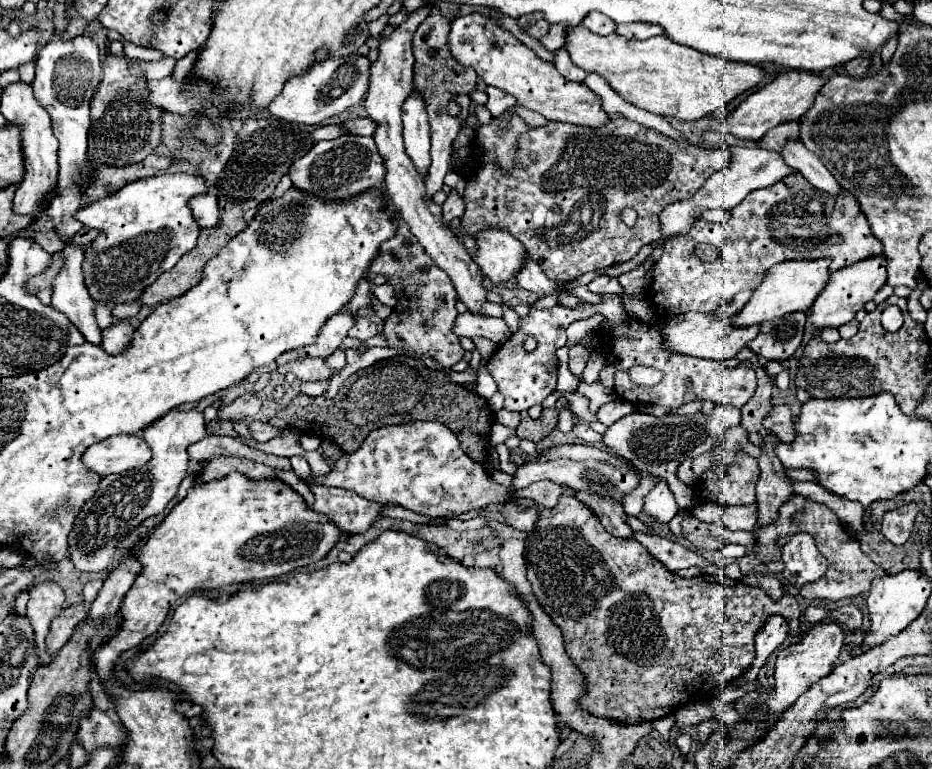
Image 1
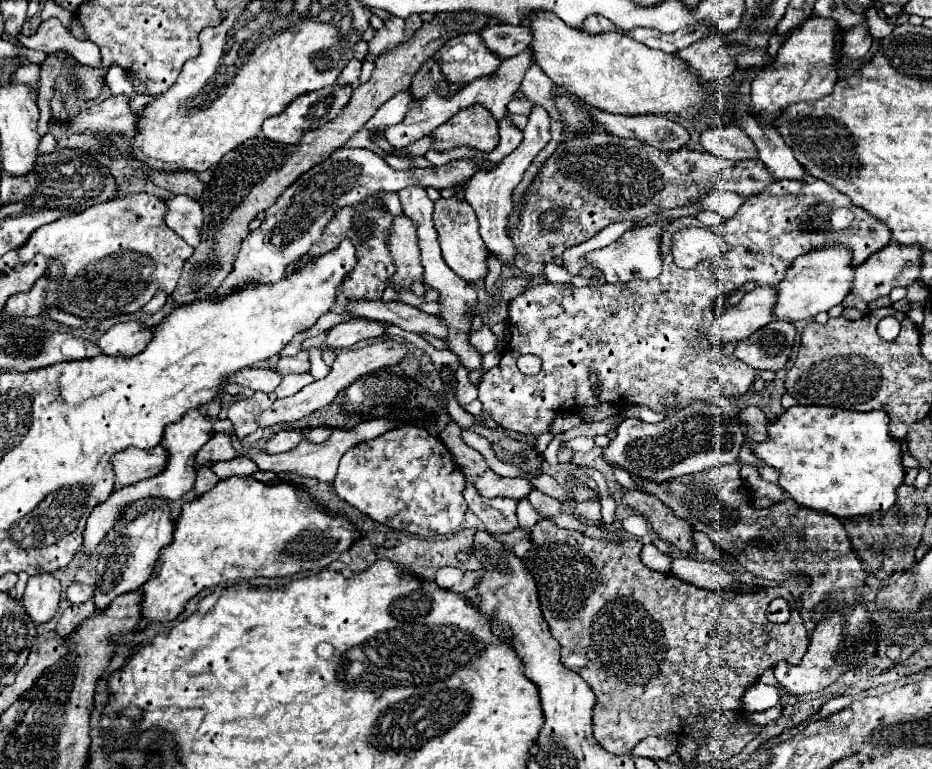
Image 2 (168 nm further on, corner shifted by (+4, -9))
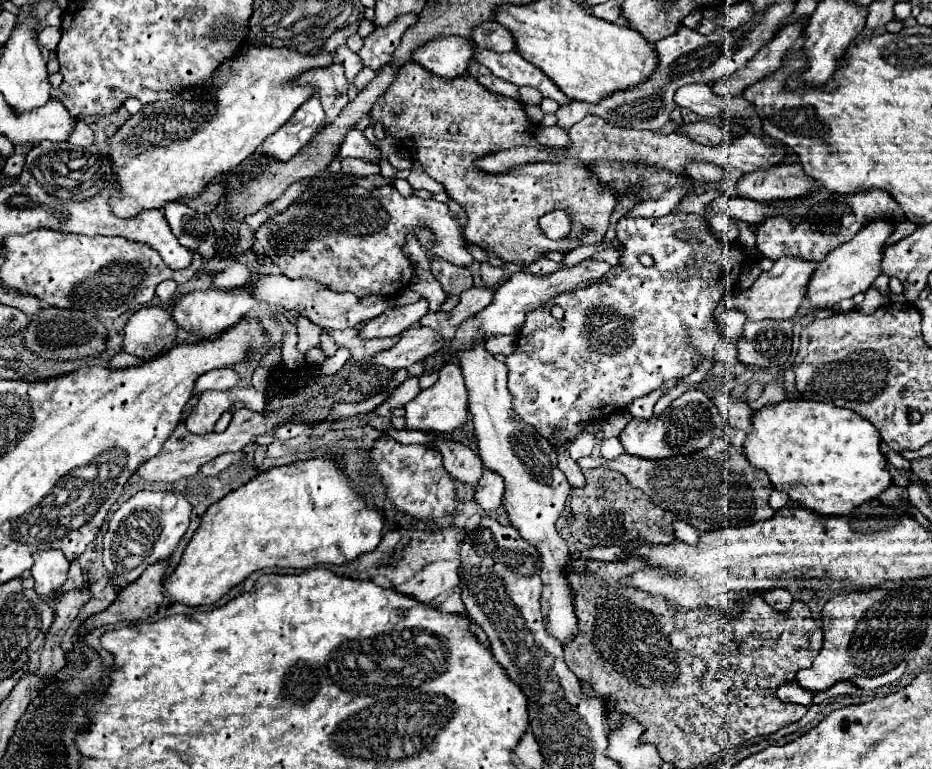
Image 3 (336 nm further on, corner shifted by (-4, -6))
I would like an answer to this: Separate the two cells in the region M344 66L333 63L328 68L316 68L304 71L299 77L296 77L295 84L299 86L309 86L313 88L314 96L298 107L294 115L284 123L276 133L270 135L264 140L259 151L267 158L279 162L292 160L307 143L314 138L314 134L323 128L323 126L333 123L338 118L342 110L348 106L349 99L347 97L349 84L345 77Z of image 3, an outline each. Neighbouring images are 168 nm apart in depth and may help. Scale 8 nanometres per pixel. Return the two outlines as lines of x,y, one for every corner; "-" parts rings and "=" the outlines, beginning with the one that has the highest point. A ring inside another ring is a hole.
333,63
328,68
304,71
295,79
296,85
313,88
314,96
320,100
324,109
323,126
333,123
340,112
348,106
349,84
344,69
344,66
=
316,96
311,97
298,107
287,123
264,140
259,151
275,161
292,160
314,138
314,134
323,128
324,118
320,100

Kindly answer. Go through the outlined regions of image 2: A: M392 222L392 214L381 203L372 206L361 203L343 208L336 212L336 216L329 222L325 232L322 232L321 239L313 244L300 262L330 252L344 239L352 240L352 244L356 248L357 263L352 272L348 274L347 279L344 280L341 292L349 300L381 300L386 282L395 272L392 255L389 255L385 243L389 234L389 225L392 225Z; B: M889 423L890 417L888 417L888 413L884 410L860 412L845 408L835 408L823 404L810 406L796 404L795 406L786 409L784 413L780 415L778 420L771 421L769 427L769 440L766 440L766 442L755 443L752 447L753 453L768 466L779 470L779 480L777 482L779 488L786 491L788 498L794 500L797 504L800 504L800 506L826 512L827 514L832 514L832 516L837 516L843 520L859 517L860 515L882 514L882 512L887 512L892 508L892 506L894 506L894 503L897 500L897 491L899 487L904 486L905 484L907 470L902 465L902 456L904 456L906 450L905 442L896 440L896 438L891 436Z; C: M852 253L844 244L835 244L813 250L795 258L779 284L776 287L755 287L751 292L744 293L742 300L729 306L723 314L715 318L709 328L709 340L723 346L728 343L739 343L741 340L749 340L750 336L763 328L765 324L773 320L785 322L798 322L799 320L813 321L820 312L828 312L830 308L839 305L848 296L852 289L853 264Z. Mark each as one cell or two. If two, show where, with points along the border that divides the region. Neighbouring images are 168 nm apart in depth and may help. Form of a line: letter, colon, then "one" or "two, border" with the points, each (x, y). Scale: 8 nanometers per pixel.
A: one
B: one
C: two, border (775, 287), (775, 301), (772, 304), (772, 314), (775, 319)

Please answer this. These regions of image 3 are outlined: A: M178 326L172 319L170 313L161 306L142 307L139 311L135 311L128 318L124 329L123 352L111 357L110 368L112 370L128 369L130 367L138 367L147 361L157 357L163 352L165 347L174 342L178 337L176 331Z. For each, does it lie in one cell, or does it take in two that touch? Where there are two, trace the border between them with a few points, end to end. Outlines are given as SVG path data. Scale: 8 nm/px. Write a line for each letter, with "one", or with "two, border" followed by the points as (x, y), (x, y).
A: two, border (123, 352), (135, 354), (145, 361)

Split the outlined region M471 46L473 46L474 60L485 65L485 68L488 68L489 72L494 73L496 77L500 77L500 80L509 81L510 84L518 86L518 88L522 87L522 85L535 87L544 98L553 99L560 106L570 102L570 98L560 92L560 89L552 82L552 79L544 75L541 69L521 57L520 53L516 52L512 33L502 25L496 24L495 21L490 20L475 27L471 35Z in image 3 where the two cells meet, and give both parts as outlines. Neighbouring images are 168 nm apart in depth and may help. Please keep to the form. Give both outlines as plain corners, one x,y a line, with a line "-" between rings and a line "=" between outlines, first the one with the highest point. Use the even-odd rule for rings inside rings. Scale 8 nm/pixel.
491,20
475,27
471,40
474,40
483,49
489,49
495,53
516,51
515,40
509,29
=
471,40
471,46
473,46
474,60
485,65
485,68
488,68
489,72
494,73
496,77
500,77
500,80
509,81
518,88
522,85
535,87
544,98
553,99
560,106
570,102
570,98
560,92
552,79
544,75
541,69
521,57
520,53
516,51
495,53
478,46
474,40

